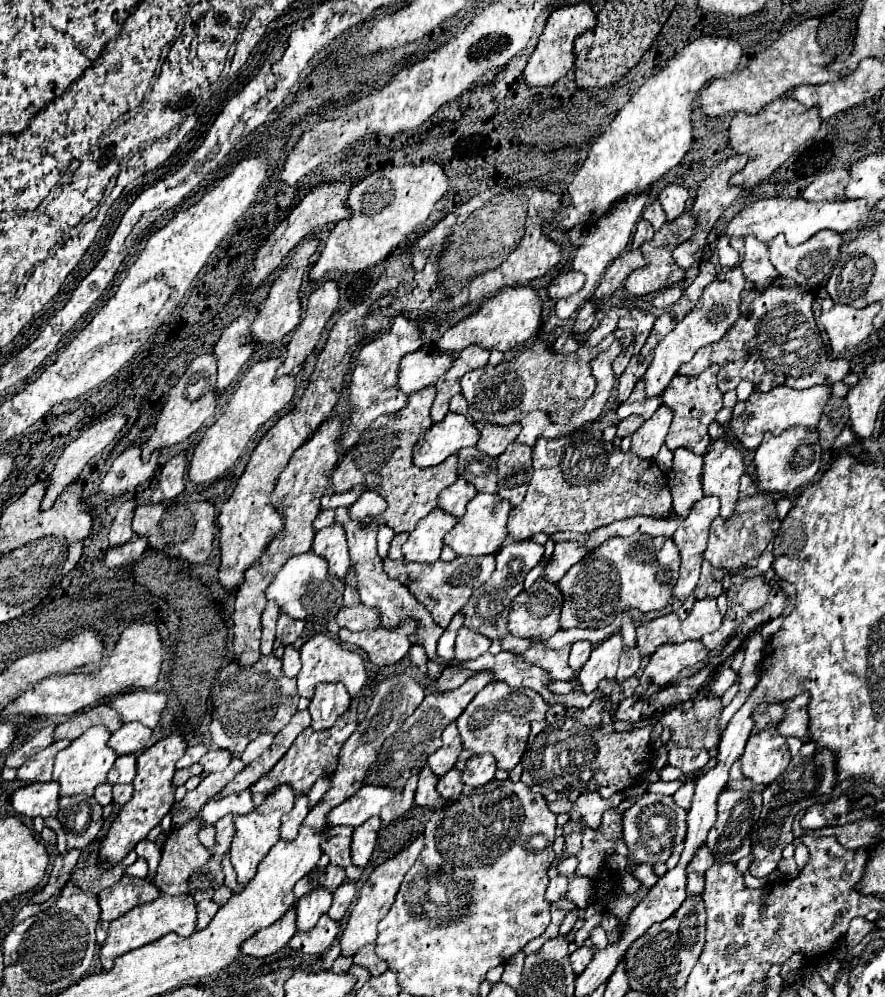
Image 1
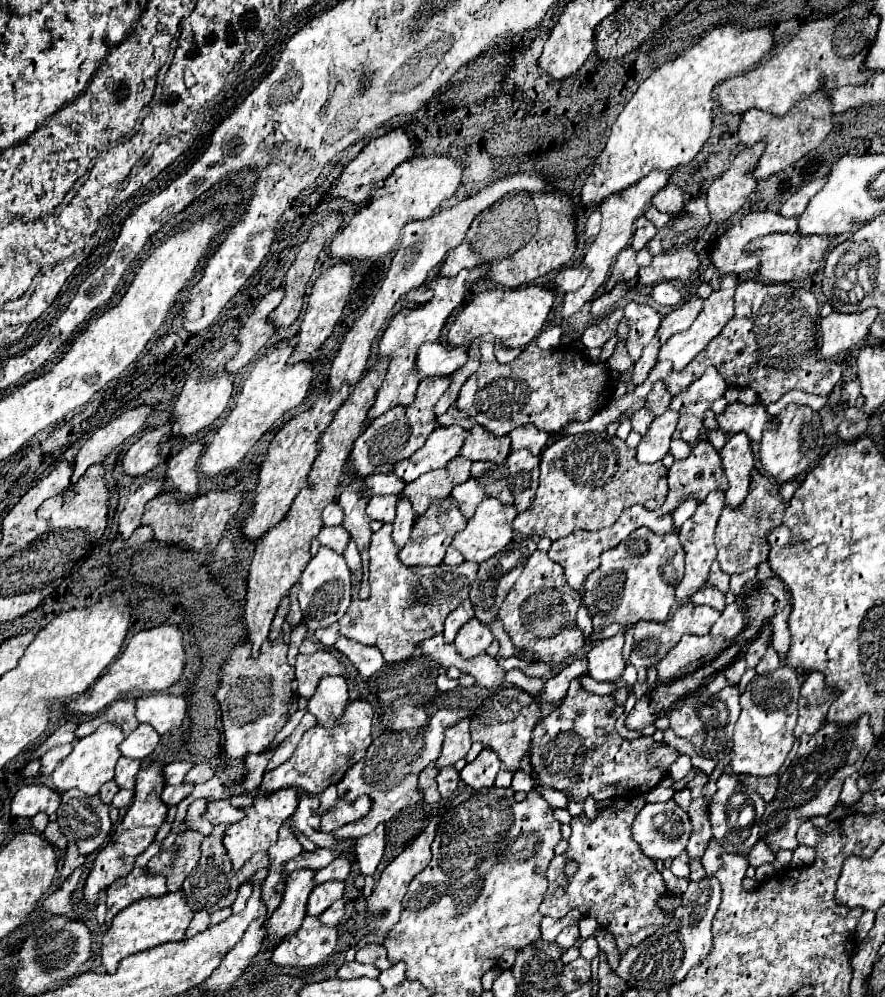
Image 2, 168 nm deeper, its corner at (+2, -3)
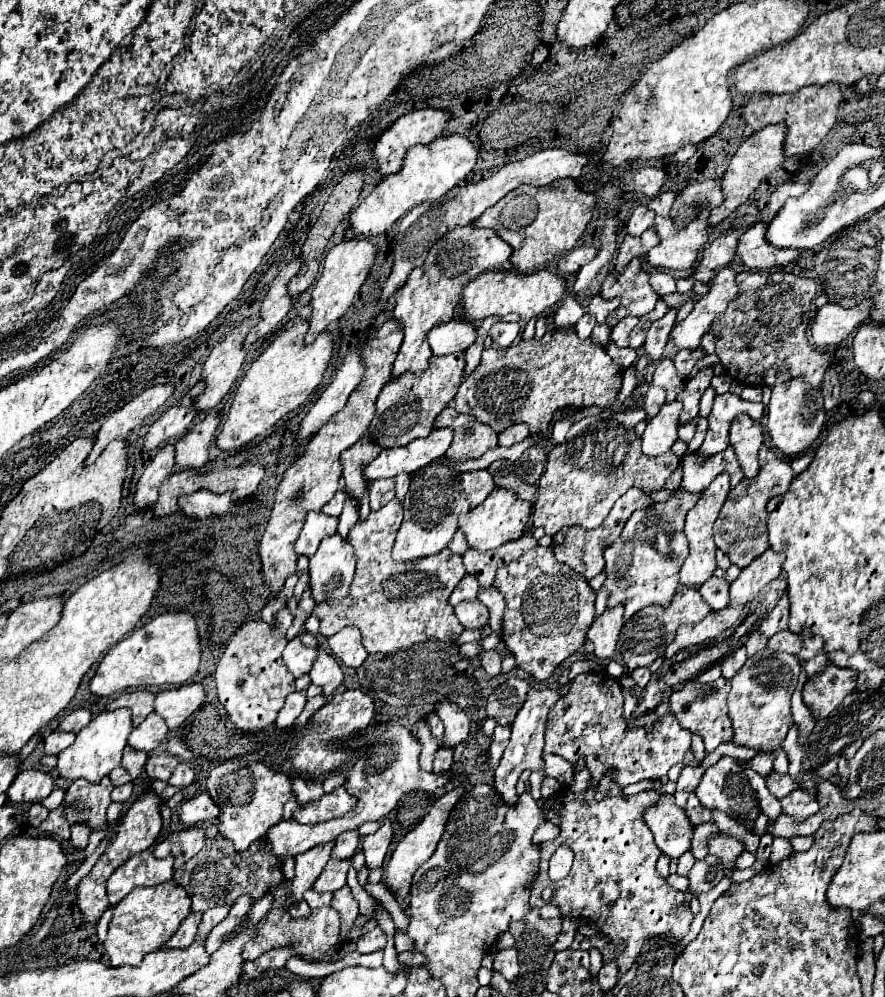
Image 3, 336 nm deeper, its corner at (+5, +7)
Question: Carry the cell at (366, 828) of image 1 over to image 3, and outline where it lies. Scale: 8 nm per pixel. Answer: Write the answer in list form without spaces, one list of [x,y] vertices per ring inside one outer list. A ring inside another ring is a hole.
[[[383,821],[381,829],[377,833],[367,835],[363,839],[363,853],[365,853],[369,869],[375,869],[375,867],[383,865],[383,859],[387,855],[391,839],[393,839],[393,827],[391,827],[389,821]]]

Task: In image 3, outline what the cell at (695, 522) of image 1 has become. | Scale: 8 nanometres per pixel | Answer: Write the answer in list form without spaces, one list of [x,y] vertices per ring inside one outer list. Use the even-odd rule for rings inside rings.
[[[719,475],[699,497],[697,505],[687,513],[687,521],[685,521],[685,535],[691,543],[691,551],[689,551],[689,557],[685,559],[683,563],[683,569],[681,569],[681,583],[683,585],[703,585],[711,575],[713,571],[717,569],[717,561],[715,561],[715,551],[717,551],[717,545],[713,541],[713,523],[729,495],[729,475]]]

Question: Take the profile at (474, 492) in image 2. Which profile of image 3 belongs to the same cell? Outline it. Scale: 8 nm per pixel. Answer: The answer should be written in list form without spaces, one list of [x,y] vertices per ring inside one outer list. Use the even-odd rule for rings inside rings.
[[[487,469],[461,473],[461,483],[471,501],[471,507],[477,507],[479,503],[483,503],[483,499],[487,499],[487,495],[495,489],[495,481]]]

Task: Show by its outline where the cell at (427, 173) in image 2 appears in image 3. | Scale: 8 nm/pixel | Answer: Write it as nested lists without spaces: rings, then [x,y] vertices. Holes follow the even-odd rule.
[[[447,135],[435,139],[427,147],[423,145],[411,147],[411,151],[407,151],[405,155],[403,169],[395,175],[387,175],[371,191],[371,195],[351,213],[349,217],[351,229],[363,237],[383,235],[397,219],[407,215],[407,211],[413,209],[415,205],[425,201],[439,201],[447,191],[451,191],[459,181],[463,181],[473,171],[477,157],[479,157],[477,147],[463,135]]]

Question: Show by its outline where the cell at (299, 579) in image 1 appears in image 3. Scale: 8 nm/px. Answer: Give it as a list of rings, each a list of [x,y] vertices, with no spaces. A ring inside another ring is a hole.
[[[339,533],[323,539],[319,551],[309,559],[311,591],[317,603],[343,599],[355,573],[355,553],[351,543]]]

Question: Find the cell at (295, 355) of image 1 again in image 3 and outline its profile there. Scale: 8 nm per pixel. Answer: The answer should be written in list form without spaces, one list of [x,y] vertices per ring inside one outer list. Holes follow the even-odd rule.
[[[345,239],[341,243],[337,243],[325,257],[321,275],[317,279],[317,285],[313,289],[311,295],[311,307],[313,307],[313,315],[309,319],[309,331],[305,337],[305,343],[311,343],[321,331],[327,329],[327,325],[331,321],[337,321],[345,315],[345,311],[351,307],[355,295],[359,293],[361,285],[367,281],[369,271],[375,263],[375,255],[377,255],[377,247],[373,243],[369,243],[367,239]]]

